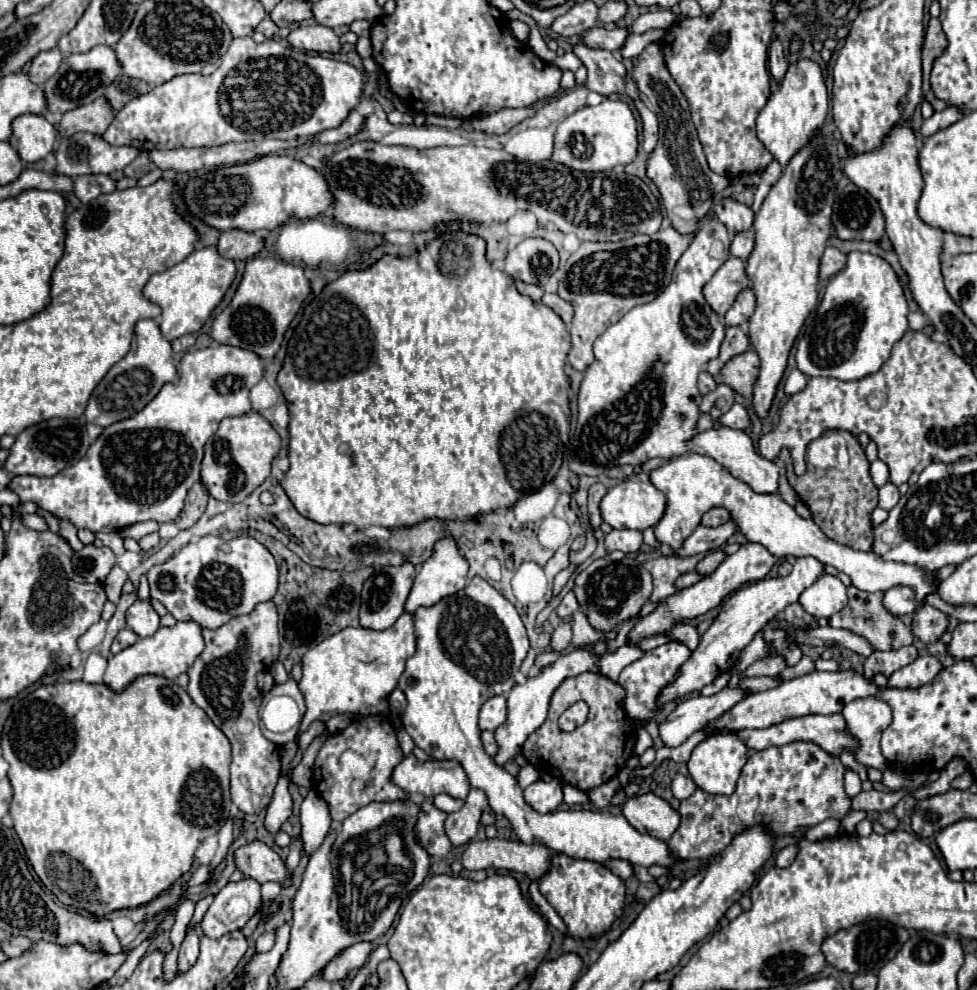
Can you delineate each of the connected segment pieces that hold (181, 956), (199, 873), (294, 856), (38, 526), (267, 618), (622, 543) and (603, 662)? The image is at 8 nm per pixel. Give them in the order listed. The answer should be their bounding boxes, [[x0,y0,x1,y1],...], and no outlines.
[[178,925,200,971],[184,865,208,889],[286,839,300,873],[20,513,48,531],[188,601,280,813],[606,529,642,553],[596,645,642,681]]

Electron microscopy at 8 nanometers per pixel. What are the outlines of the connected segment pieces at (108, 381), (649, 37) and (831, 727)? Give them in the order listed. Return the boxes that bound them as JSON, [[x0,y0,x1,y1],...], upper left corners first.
[[84,319,178,427],[618,29,664,59],[734,713,856,755]]

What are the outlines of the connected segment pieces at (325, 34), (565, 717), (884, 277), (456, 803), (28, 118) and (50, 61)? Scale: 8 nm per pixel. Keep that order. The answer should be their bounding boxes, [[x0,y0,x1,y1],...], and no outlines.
[[286,25,340,53],[560,701,589,731],[796,251,908,381],[434,795,464,813],[10,115,56,163],[28,49,62,85]]

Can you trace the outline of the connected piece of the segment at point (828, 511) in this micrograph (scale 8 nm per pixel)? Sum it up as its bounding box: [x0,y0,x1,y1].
[780,431,878,551]

